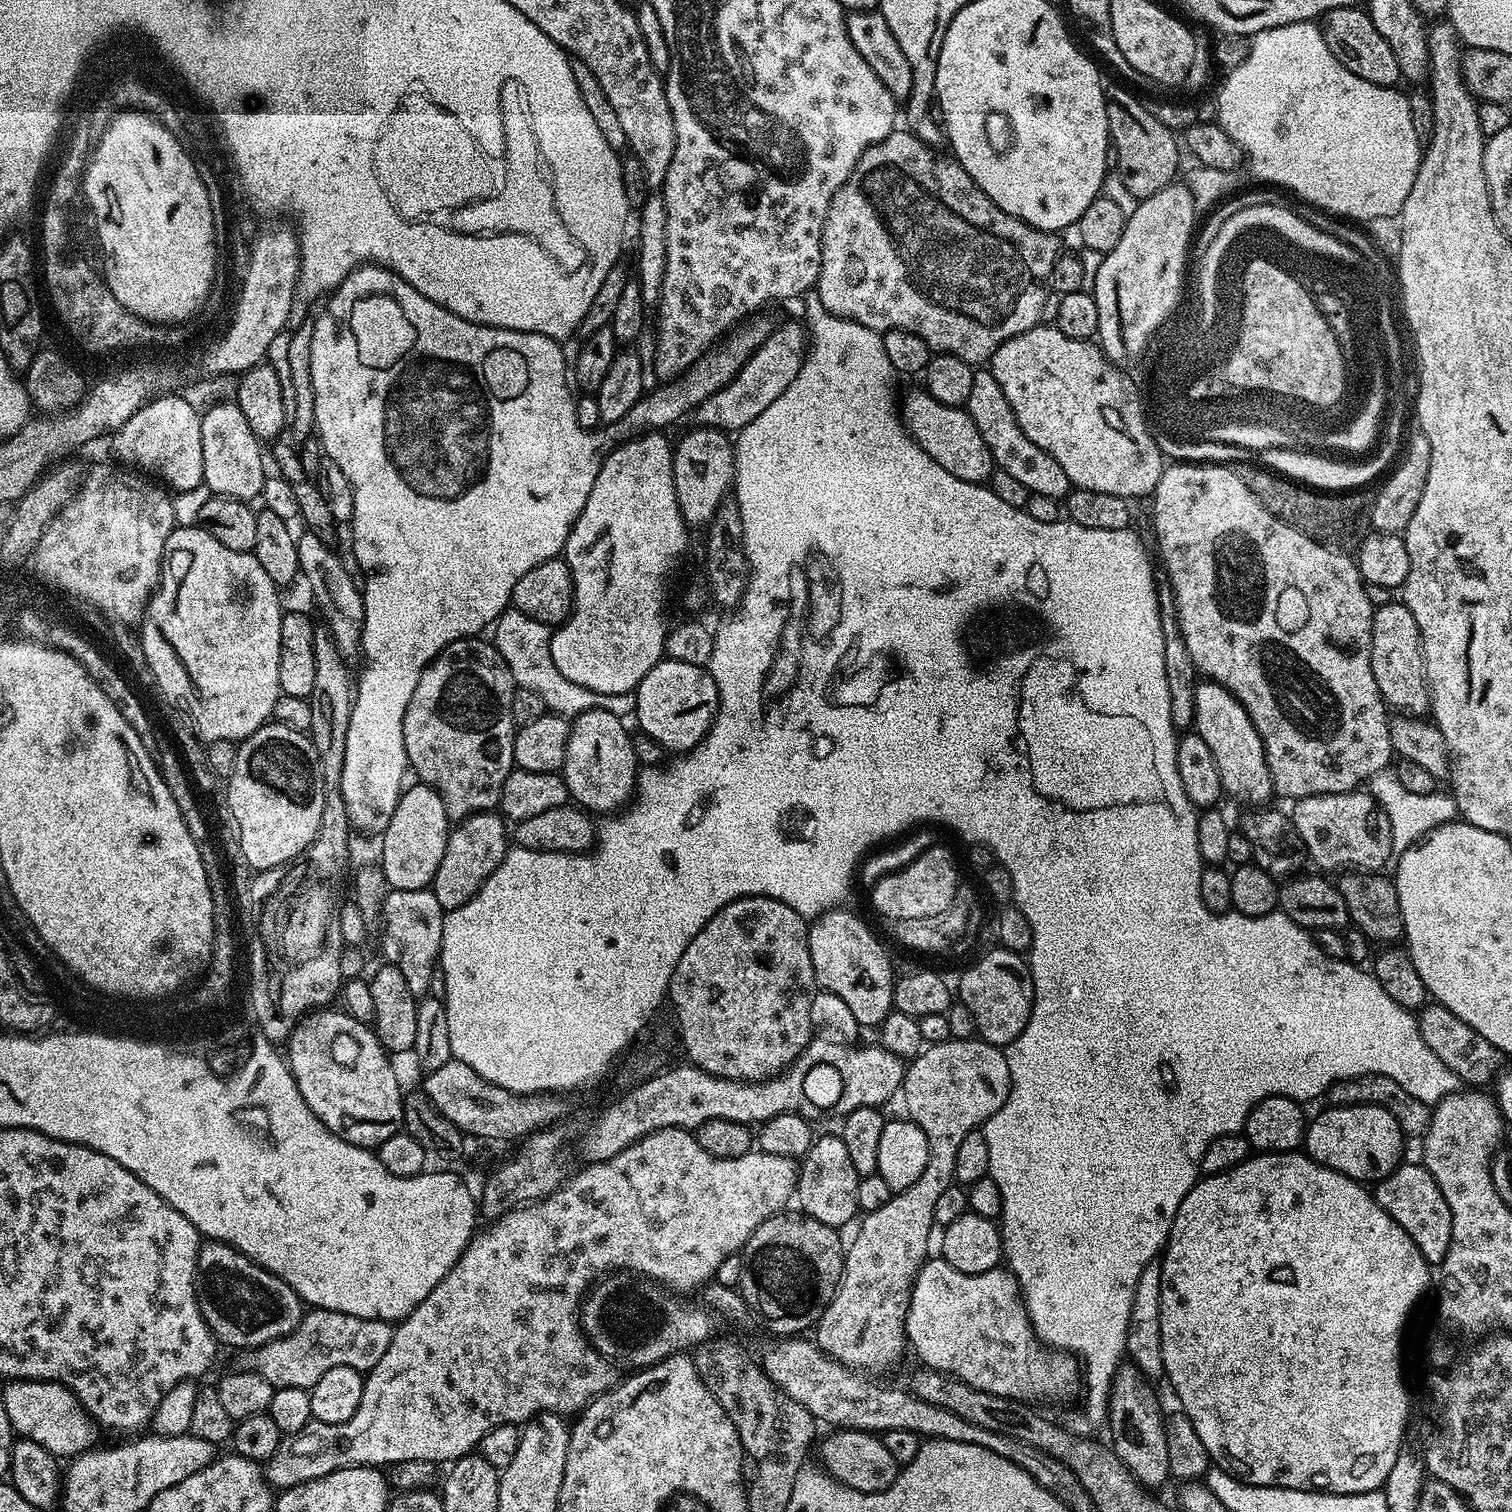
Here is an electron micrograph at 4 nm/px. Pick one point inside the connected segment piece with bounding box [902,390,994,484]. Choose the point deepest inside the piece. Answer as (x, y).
(946, 434)

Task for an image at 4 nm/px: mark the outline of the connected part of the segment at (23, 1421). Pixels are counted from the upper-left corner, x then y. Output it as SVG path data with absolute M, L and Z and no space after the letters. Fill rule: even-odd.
M14 1380L3 1386L2 1407L6 1410L12 1431L17 1437L38 1442L38 1446L57 1458L74 1458L89 1451L97 1443L97 1429L92 1417L85 1412L76 1395L64 1385L47 1380Z

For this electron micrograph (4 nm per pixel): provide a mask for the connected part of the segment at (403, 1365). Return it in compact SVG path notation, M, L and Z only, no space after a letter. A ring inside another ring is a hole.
M663 1128L652 1132L638 1142L626 1146L626 1150L614 1154L614 1158L589 1163L581 1172L576 1172L573 1176L571 1173L555 1192L545 1196L543 1200L513 1207L506 1215L493 1219L489 1223L492 1225L485 1232L480 1230L473 1235L472 1240L465 1245L458 1262L454 1262L454 1266L446 1274L446 1278L442 1278L442 1282L438 1282L438 1286L434 1286L434 1290L426 1294L426 1298L409 1316L405 1316L395 1325L390 1346L386 1346L386 1354L382 1354L378 1366L374 1366L364 1376L362 1402L358 1402L358 1410L354 1410L352 1417L346 1418L346 1422L341 1424L323 1424L313 1420L302 1430L287 1433L281 1439L278 1450L274 1450L274 1454L270 1454L270 1458L263 1465L265 1480L272 1485L273 1489L283 1490L298 1486L302 1482L310 1482L314 1478L322 1478L334 1470L343 1468L405 1464L407 1460L455 1462L460 1457L469 1455L479 1445L480 1439L494 1426L503 1424L520 1426L539 1412L579 1413L596 1397L616 1387L618 1383L617 1365L600 1355L584 1339L578 1323L577 1313L593 1281L605 1274L623 1270L625 1273L647 1278L676 1294L692 1291L695 1293L697 1289L715 1277L718 1266L722 1266L727 1256L739 1253L743 1249L744 1243L748 1241L750 1234L754 1234L759 1224L777 1215L783 1209L780 1207L788 1199L790 1201L793 1199L797 1175L797 1165L786 1158L778 1158L778 1154L749 1150L744 1156L738 1158L711 1156L709 1152L698 1146L695 1135L687 1128Z

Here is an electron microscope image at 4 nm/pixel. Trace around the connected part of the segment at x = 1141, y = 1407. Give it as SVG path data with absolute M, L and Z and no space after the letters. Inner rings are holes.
M1131 1362L1121 1363L1120 1369L1116 1371L1116 1377L1112 1379L1112 1394L1108 1401L1108 1410L1106 1413L1107 1423L1110 1425L1112 1423L1112 1441L1110 1441L1110 1447L1116 1459L1123 1464L1124 1469L1126 1469L1129 1474L1143 1486L1145 1489L1154 1490L1152 1488L1160 1488L1164 1483L1170 1480L1169 1469L1168 1469L1168 1456L1167 1456L1167 1431L1166 1426L1164 1426L1164 1420L1160 1417L1160 1408L1156 1405L1156 1396L1154 1393L1148 1389L1149 1381L1146 1379L1145 1375L1136 1368L1135 1364Z

